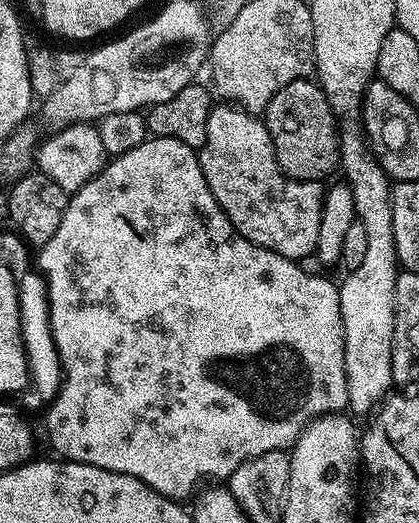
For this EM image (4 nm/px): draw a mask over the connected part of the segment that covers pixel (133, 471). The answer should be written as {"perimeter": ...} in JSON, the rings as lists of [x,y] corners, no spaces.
{"perimeter":[[[151,136],[145,142],[141,142],[141,146],[133,146],[133,150],[108,159],[100,172],[92,180],[85,182],[85,186],[81,186],[81,190],[74,192],[68,199],[67,209],[61,218],[61,226],[57,226],[53,238],[49,238],[49,242],[45,242],[45,246],[38,249],[37,268],[43,281],[47,283],[47,301],[51,307],[51,329],[59,357],[63,363],[63,384],[45,412],[47,415],[47,440],[59,451],[56,453],[64,460],[72,460],[78,464],[88,464],[89,466],[101,466],[101,470],[113,470],[117,474],[129,474],[133,478],[145,482],[150,488],[160,492],[162,496],[167,496],[171,500],[187,502],[196,495],[197,489],[195,487],[202,480],[209,480],[205,482],[230,481],[237,466],[241,466],[246,460],[252,460],[266,452],[281,452],[294,448],[299,441],[299,435],[317,417],[339,414],[348,407],[347,378],[345,376],[345,330],[341,318],[339,284],[336,281],[326,280],[327,276],[323,274],[318,276],[305,274],[296,261],[290,260],[288,256],[277,254],[265,246],[257,246],[253,242],[249,242],[249,238],[241,235],[233,226],[233,222],[229,222],[229,218],[221,210],[217,198],[213,198],[213,190],[209,190],[209,182],[205,182],[205,174],[201,170],[198,151],[185,146],[185,142],[177,142],[177,138]]]}

